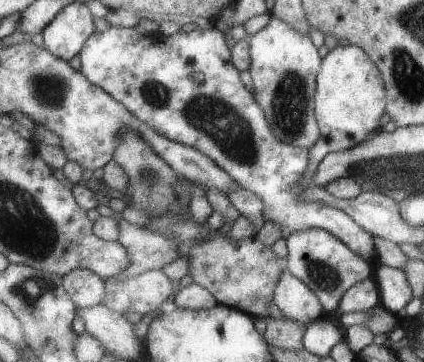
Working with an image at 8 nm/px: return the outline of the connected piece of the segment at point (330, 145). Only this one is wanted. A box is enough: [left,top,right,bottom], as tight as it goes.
[298,44,385,189]

